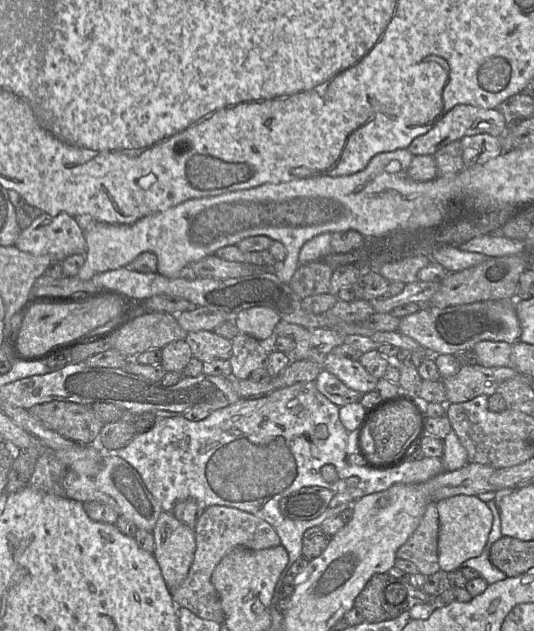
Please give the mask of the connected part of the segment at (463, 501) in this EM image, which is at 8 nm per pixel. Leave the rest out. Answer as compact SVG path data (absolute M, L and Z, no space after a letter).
M458 495L436 503L439 516L438 560L446 573L458 569L466 560L482 554L492 528L493 515L476 495Z

